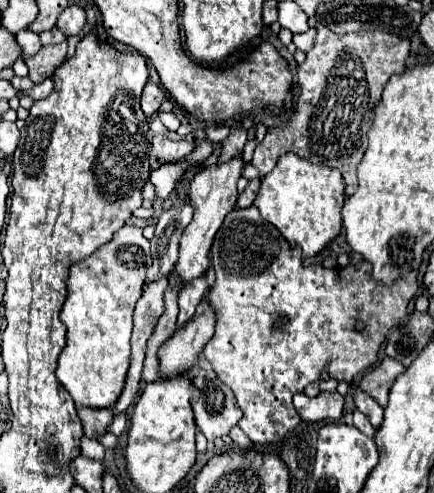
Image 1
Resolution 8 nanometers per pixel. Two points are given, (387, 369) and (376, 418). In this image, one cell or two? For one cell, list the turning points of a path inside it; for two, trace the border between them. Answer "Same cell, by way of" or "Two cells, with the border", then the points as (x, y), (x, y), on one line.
Two cells, with the border (358, 388), (360, 390), (363, 390), (365, 393), (368, 393), (373, 399), (375, 399), (375, 401), (382, 408), (384, 408)

